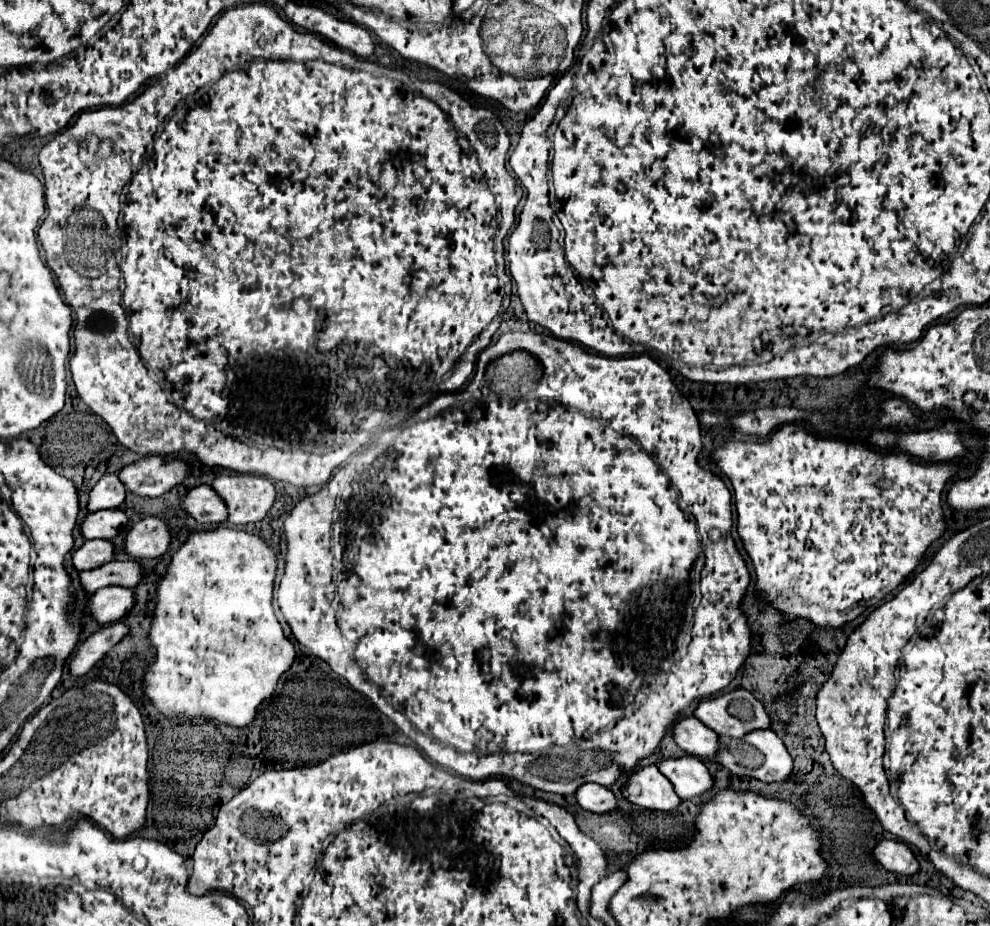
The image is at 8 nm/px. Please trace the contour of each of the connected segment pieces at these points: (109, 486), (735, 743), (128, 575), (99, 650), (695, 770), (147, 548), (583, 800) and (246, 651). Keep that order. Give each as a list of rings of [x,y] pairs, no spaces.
[[[116,472],[104,474],[98,484],[92,488],[90,498],[88,498],[88,512],[98,512],[98,510],[114,510],[118,508],[126,498],[126,488],[118,480]]]
[[[762,728],[758,732],[748,732],[746,736],[734,740],[728,736],[718,738],[718,756],[714,760],[722,766],[726,766],[736,776],[748,776],[758,778],[762,782],[780,782],[786,780],[792,772],[792,758],[784,746],[784,742],[768,728]]]
[[[114,560],[100,568],[80,572],[80,584],[86,596],[92,596],[96,590],[106,586],[134,588],[140,580],[142,580],[142,568],[138,562],[132,562],[132,560],[126,560],[126,562]]]
[[[122,622],[110,624],[100,628],[98,632],[94,632],[92,636],[88,636],[78,648],[74,658],[70,660],[70,674],[72,676],[84,676],[112,646],[116,646],[124,634],[128,632],[128,628]]]
[[[686,754],[682,758],[662,758],[658,762],[658,770],[672,782],[682,800],[700,796],[712,788],[710,772],[696,756]]]
[[[154,516],[136,522],[124,540],[124,552],[132,558],[158,558],[170,544],[168,524]]]
[[[592,782],[582,784],[574,796],[576,796],[576,802],[588,812],[602,814],[616,808],[614,794],[606,786],[600,786],[600,784],[592,784]]]
[[[226,526],[190,532],[186,542],[174,552],[164,578],[156,584],[156,602],[154,602],[152,624],[150,624],[150,632],[148,632],[148,640],[154,646],[154,660],[144,670],[144,696],[152,702],[152,706],[158,708],[158,712],[162,716],[166,716],[166,718],[182,716],[184,720],[190,720],[190,722],[194,718],[204,718],[204,720],[212,720],[216,724],[226,724],[226,726],[236,726],[236,728],[246,728],[254,722],[260,702],[272,698],[278,678],[292,668],[297,656],[293,644],[284,636],[282,626],[276,620],[276,614],[272,608],[272,590],[274,590],[276,568],[278,568],[278,554],[270,544],[266,544],[256,534],[248,534],[244,530],[234,530],[234,528],[226,528]]]

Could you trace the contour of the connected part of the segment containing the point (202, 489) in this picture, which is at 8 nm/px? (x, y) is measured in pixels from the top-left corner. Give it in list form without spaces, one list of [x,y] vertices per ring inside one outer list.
[[[208,484],[190,488],[180,504],[200,524],[222,524],[228,518],[224,500]]]

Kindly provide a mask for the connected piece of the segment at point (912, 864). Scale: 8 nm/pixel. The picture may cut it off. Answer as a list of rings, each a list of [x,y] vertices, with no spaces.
[[[882,840],[876,848],[874,848],[874,856],[878,858],[878,862],[890,870],[890,872],[898,872],[898,874],[906,874],[912,876],[920,870],[920,862],[914,856],[914,852],[902,844],[902,842],[894,842],[894,840]]]

